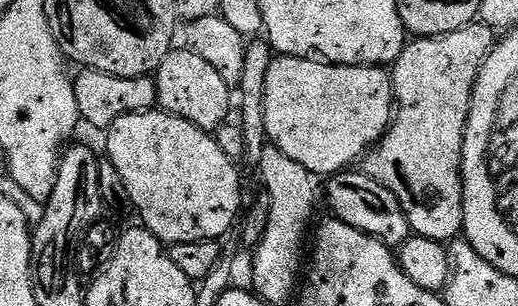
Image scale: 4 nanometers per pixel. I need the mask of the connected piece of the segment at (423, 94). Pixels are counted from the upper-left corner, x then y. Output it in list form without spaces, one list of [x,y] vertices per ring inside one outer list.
[[[475,22],[443,36],[414,38],[406,45],[400,58],[392,66],[394,103],[396,115],[390,129],[364,157],[365,175],[371,176],[384,190],[388,190],[400,202],[415,236],[443,242],[459,239],[464,222],[462,201],[462,147],[466,133],[466,119],[474,93],[474,83],[482,69],[487,54],[496,43],[495,29]]]

